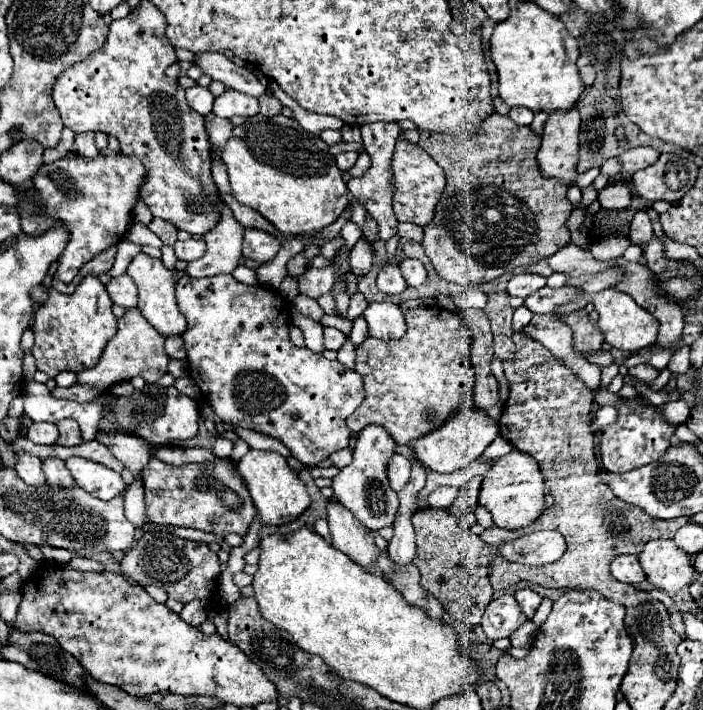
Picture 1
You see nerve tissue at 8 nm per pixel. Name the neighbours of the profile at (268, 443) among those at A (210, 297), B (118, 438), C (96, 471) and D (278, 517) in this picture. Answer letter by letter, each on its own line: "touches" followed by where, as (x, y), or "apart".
A: touches (264, 434)
B: apart
C: apart
D: touches (268, 450)

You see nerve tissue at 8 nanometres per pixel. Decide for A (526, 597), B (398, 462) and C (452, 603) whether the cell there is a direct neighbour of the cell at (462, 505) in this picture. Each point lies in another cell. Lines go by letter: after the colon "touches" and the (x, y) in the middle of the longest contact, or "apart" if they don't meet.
A: apart
B: apart
C: touches (454, 514)

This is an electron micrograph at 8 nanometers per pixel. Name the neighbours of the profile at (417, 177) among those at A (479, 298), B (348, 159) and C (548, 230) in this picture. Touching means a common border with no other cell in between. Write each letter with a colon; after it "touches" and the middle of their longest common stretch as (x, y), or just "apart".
A: apart
B: apart
C: touches (445, 178)

